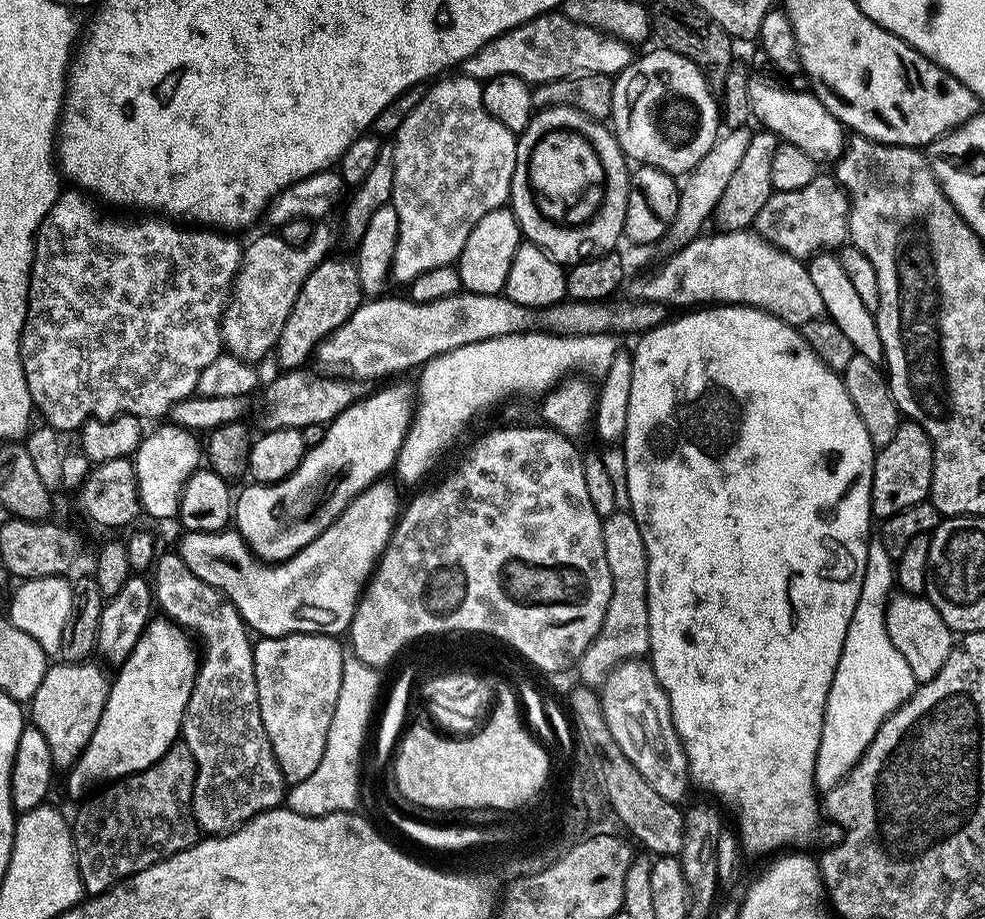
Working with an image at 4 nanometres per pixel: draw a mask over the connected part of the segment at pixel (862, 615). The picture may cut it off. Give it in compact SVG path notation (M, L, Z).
M878 538L869 539L862 594L858 598L858 606L854 606L854 614L846 622L838 648L834 682L827 695L823 736L815 762L816 785L821 791L827 792L848 776L870 742L874 742L874 734L878 734L882 722L897 712L918 687L918 681L910 670L910 662L906 662L890 638L888 622L884 617L884 609L888 607L894 592L895 579L893 558L886 554Z

